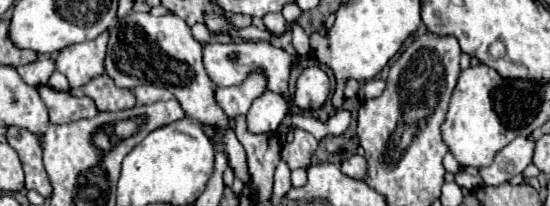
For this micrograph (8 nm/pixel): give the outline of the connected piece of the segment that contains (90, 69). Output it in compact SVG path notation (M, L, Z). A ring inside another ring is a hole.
M108 30L98 38L82 44L72 44L60 50L56 68L68 78L70 88L78 88L104 74L104 56L108 44Z

